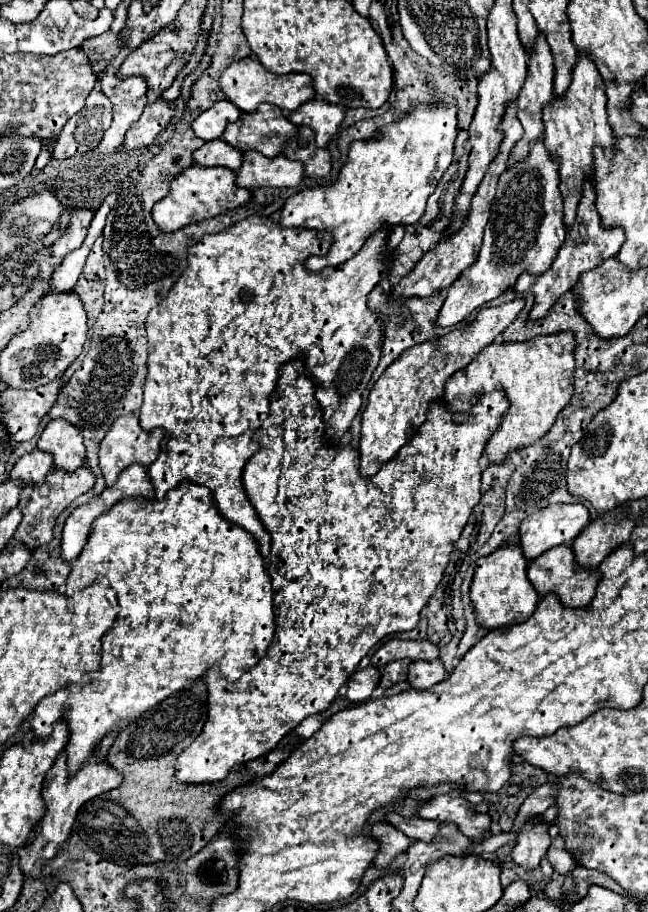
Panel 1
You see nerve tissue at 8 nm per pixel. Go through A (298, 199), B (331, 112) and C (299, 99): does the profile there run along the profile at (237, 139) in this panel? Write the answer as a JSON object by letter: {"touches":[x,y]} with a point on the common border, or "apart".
{"A":"apart","B":{"touches":[291,121]},"C":{"touches":[271,104]}}

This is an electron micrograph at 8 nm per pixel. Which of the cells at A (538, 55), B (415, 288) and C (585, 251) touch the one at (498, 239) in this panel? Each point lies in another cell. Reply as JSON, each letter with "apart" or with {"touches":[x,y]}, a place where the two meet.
{"A":{"touches":[526,156]},"B":{"touches":[483,231]},"C":{"touches":[555,257]}}

